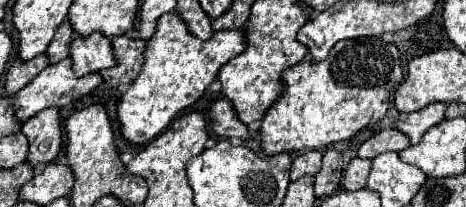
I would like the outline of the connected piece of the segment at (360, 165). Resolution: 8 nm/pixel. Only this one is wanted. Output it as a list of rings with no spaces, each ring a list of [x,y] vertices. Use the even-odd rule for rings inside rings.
[[[352,158],[352,162],[346,168],[344,174],[344,188],[346,190],[360,190],[366,186],[366,178],[370,174],[372,160],[362,160],[362,158]]]

